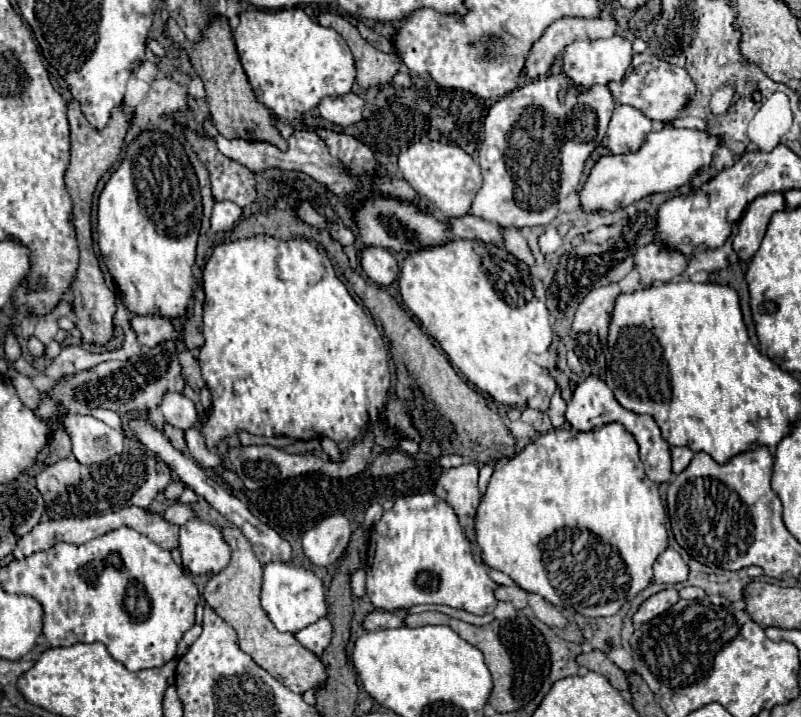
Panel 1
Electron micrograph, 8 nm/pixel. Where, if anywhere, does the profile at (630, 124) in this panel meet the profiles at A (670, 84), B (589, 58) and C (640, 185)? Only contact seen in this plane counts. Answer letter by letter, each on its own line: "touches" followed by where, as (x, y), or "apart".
A: touches (639, 111)
B: apart
C: touches (638, 149)

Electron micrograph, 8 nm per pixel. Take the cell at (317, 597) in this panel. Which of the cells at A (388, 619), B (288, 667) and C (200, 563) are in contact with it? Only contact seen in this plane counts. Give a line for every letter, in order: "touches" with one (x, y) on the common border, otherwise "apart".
A: apart
B: touches (273, 623)
C: apart

